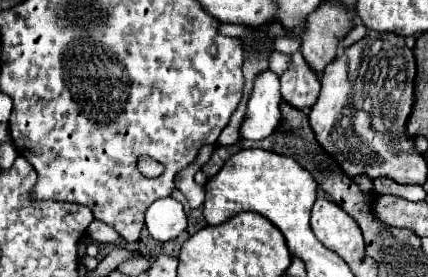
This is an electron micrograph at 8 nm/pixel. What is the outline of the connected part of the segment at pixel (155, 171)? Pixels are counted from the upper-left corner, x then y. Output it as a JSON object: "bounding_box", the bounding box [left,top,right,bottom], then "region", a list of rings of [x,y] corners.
{"bounding_box":[138,156,163,178],"region":[[[141,156],[138,160],[138,169],[145,177],[155,178],[161,174],[163,166],[148,156]]]}

